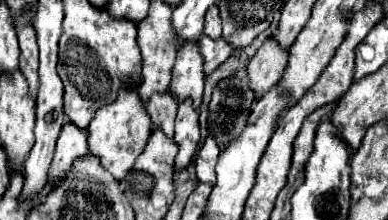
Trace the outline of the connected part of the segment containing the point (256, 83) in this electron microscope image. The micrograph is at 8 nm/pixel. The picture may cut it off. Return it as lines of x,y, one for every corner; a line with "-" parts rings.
266,39
256,55
250,59
246,73
248,73
248,89
254,93
256,99
264,97
282,77
282,71
288,61
288,49
278,47
274,39

